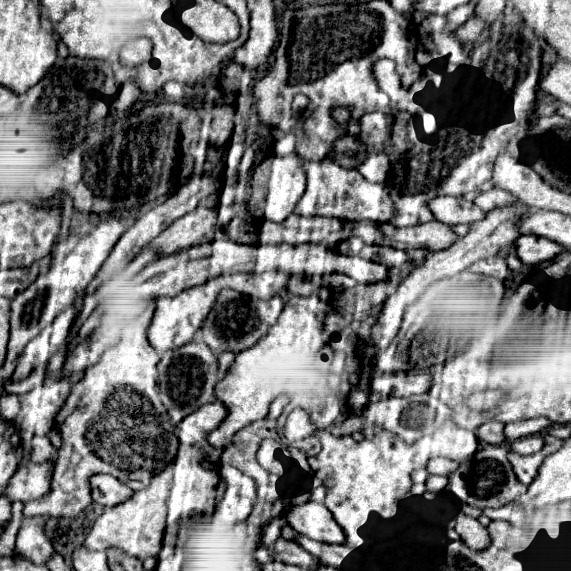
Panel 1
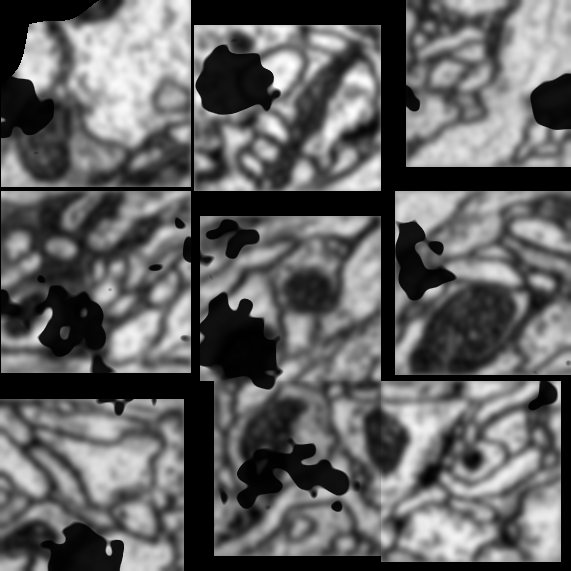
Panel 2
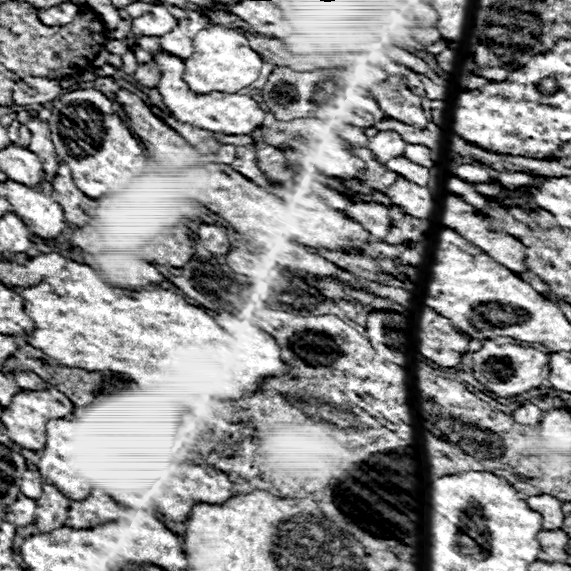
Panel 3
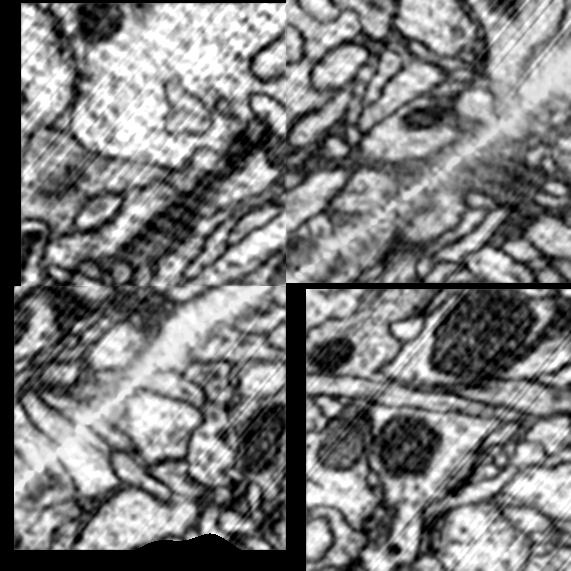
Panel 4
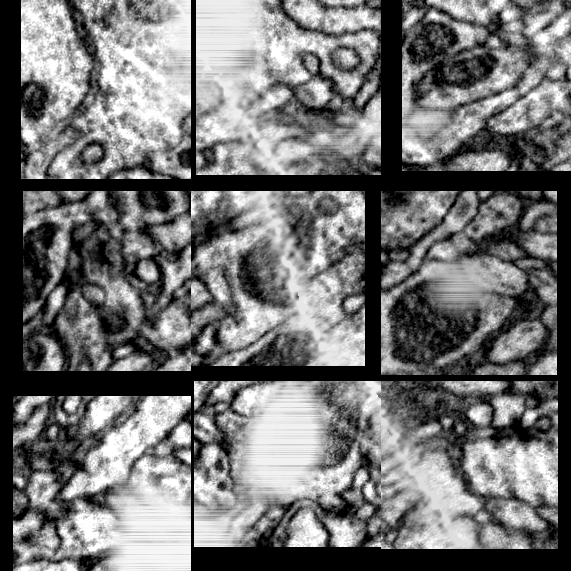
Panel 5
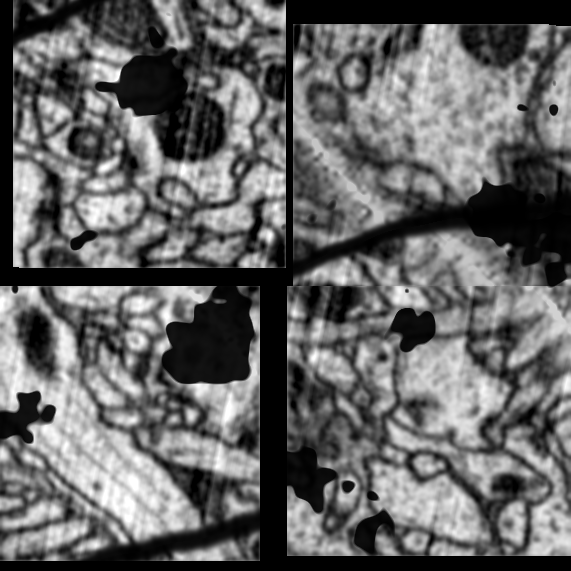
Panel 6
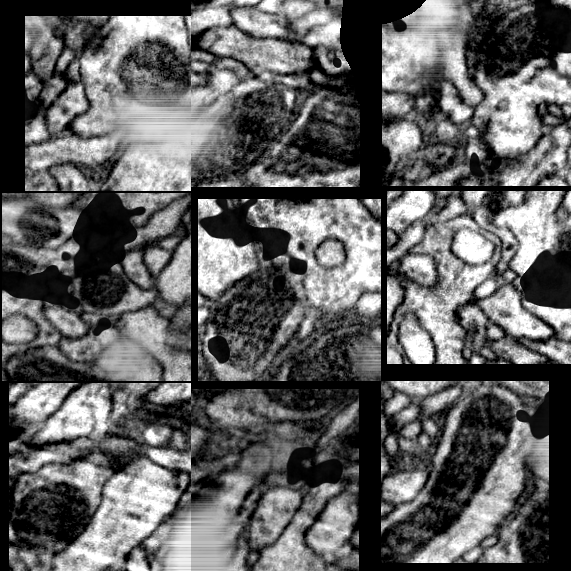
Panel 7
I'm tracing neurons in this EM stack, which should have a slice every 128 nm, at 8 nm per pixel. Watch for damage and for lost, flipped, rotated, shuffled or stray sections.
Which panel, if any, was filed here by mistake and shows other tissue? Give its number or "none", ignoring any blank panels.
3

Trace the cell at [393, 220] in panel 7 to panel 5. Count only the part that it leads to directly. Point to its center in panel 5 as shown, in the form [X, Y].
[252, 400]

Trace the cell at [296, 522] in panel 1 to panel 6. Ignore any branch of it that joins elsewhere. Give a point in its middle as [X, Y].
[260, 183]

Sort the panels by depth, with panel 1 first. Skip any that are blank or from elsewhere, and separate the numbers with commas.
1, 7, 6, 2, 4, 5

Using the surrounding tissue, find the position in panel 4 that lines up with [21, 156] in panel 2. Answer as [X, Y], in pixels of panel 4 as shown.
[30, 172]

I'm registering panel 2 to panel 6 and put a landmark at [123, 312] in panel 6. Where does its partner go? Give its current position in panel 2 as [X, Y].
[440, 8]

